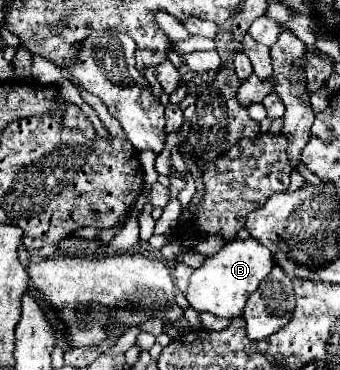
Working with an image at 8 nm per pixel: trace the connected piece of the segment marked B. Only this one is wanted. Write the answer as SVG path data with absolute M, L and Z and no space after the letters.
M255 238L235 240L225 244L215 256L207 258L201 268L197 268L191 276L187 300L189 306L197 312L211 312L221 318L235 318L243 314L247 298L257 290L257 286L267 278L273 268L273 256L267 246L257 242Z

